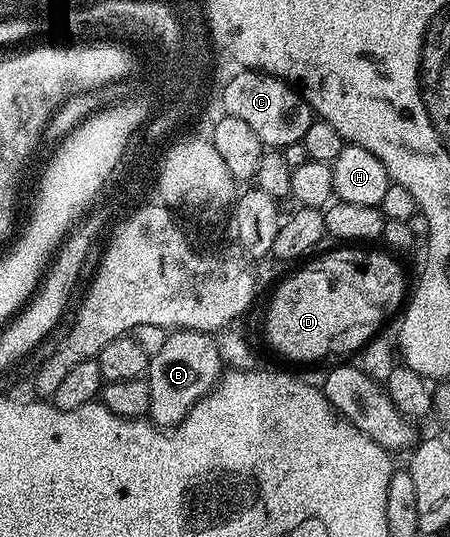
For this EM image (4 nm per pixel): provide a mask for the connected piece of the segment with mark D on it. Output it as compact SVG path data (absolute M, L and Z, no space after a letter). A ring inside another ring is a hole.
M320 267L305 268L293 274L286 275L272 289L273 297L265 312L265 340L289 360L321 360L340 332L361 328L383 316L382 309L377 308L371 298L355 290L355 286L338 282Z

